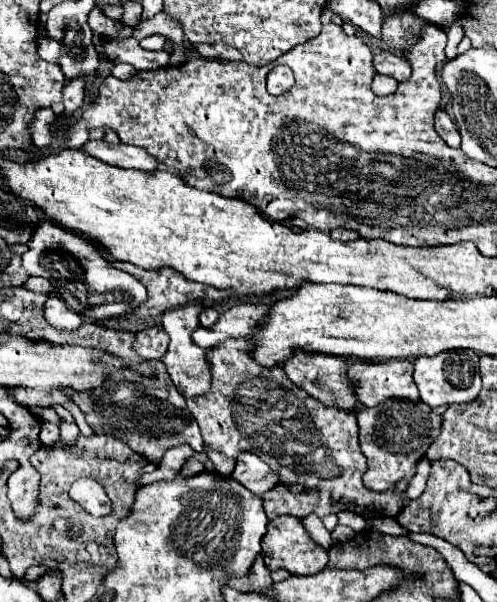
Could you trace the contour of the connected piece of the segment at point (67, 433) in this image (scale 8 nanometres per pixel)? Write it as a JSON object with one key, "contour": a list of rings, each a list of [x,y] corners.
{"contour":[[[61,420],[61,422],[59,422],[59,430],[61,430],[61,438],[63,438],[67,444],[73,444],[75,438],[77,438],[77,434],[79,434],[79,428],[77,428],[75,422],[65,422],[65,420]]]}

